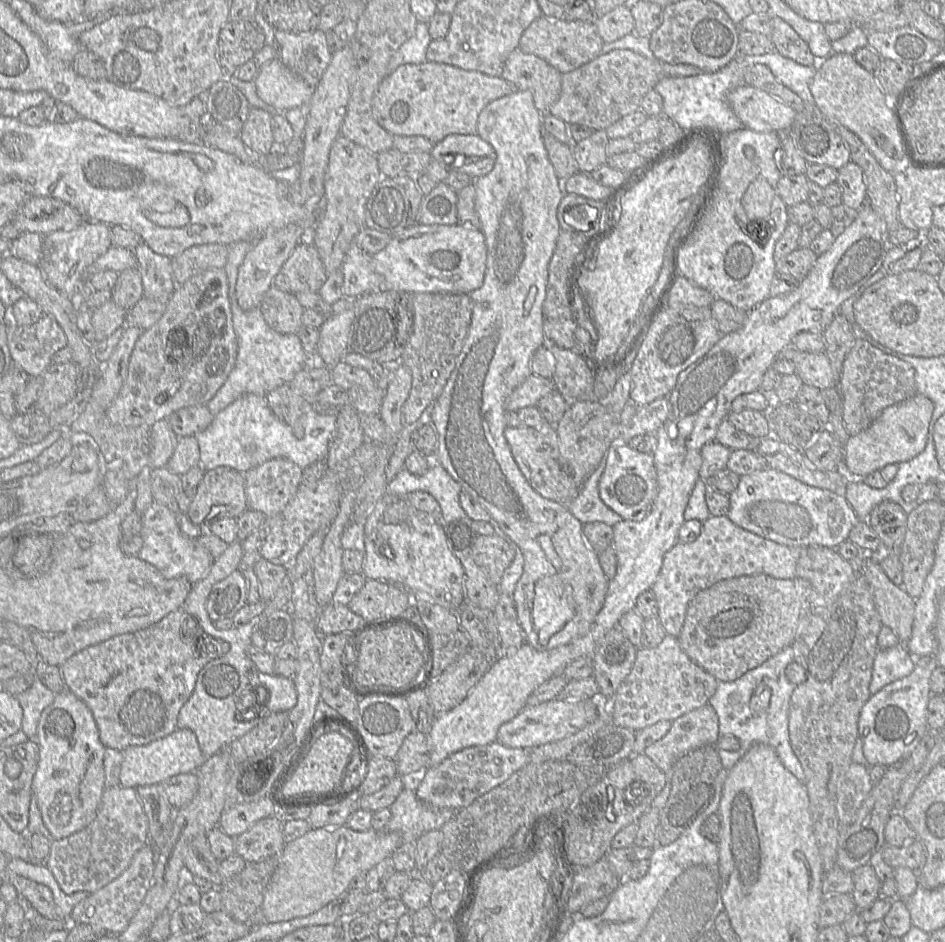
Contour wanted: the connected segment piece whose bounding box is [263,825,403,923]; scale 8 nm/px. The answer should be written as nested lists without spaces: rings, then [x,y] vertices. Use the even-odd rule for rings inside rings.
[[[346,825],[332,828],[310,829],[302,837],[285,844],[277,856],[277,865],[265,889],[263,914],[266,922],[276,923],[305,917],[317,912],[331,901],[346,893],[351,880],[363,871],[369,871],[403,844],[399,832],[355,831]]]

